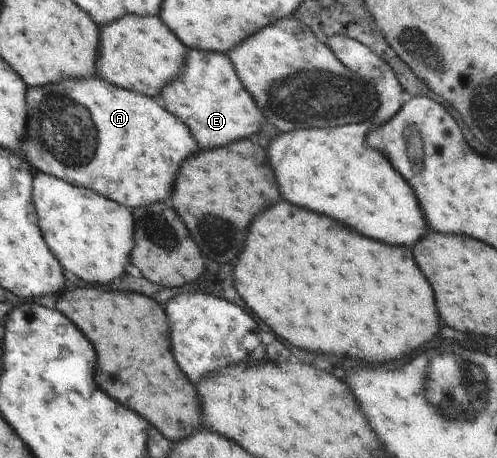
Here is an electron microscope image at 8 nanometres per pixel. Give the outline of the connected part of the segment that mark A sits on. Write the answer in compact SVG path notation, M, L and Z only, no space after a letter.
M100 76L90 77L89 79L68 79L62 82L52 83L43 87L34 87L26 91L27 100L27 119L25 122L25 138L21 143L21 151L25 154L26 160L36 170L55 176L64 182L73 184L77 187L84 187L93 190L103 197L116 201L124 205L127 209L132 210L152 203L169 202L174 182L177 179L182 163L192 155L196 154L199 148L193 134L189 128L172 113L169 113L159 99L147 97L140 93L135 93L126 89L118 88L112 83L106 82Z

